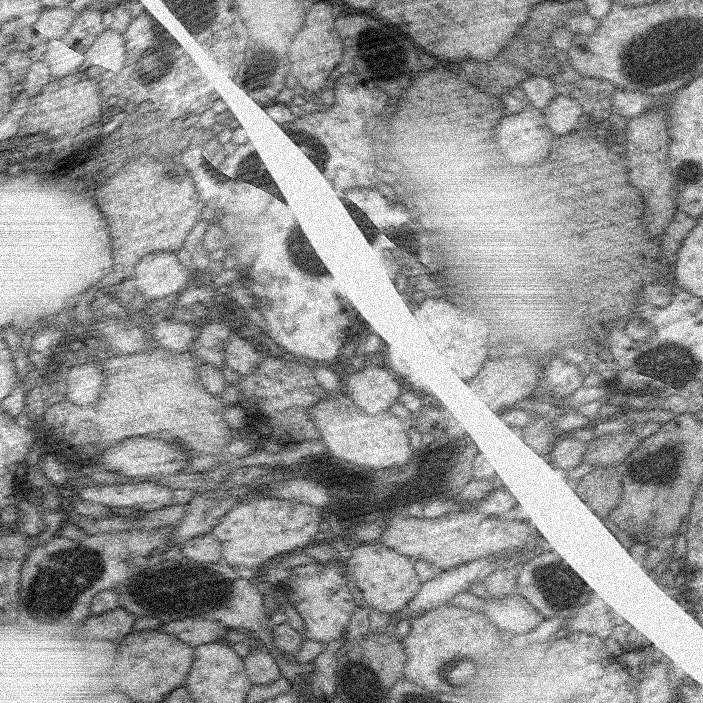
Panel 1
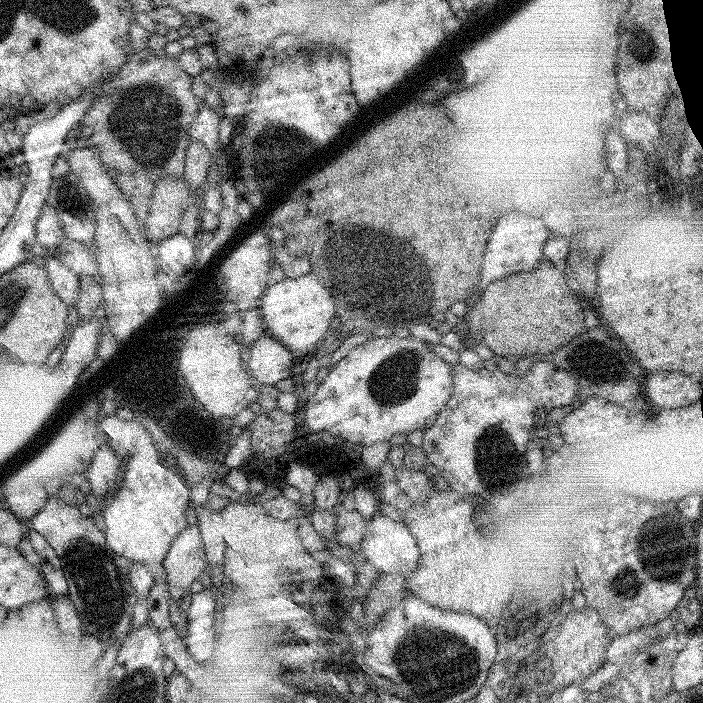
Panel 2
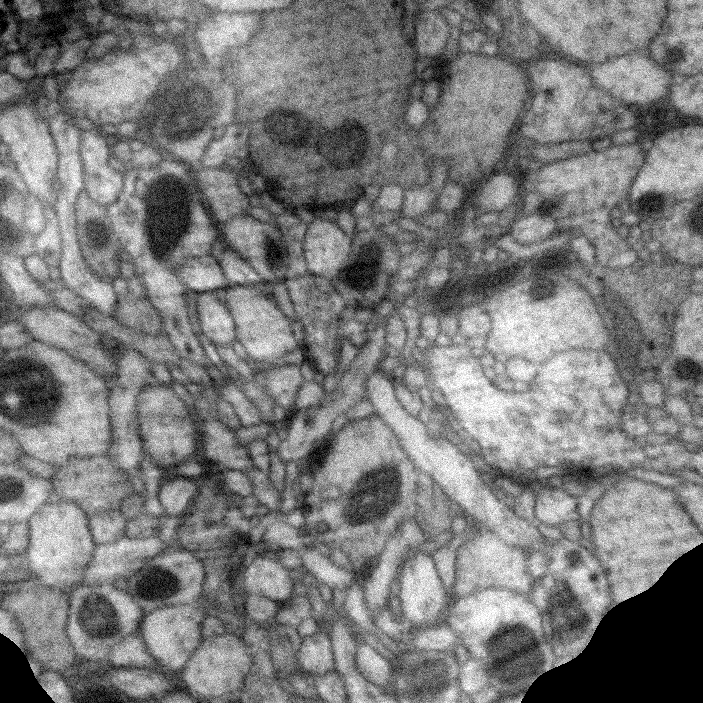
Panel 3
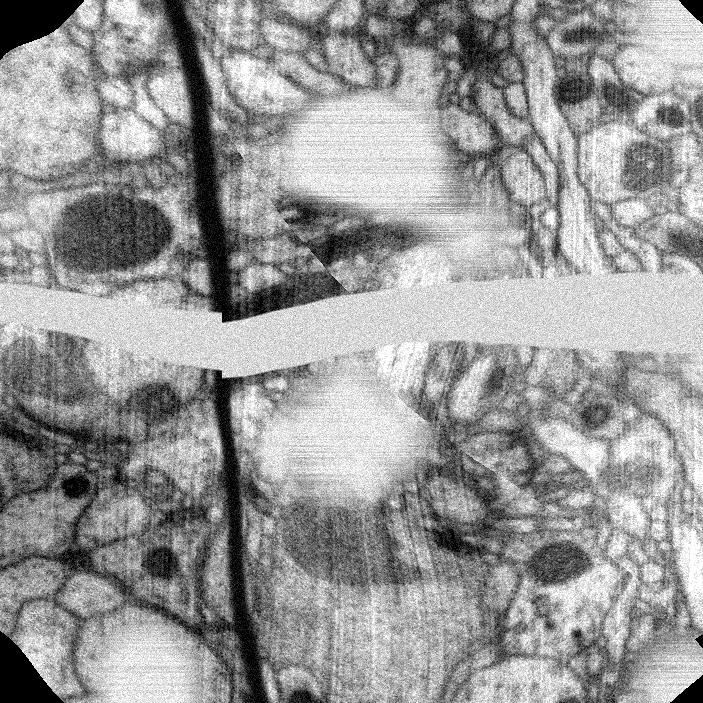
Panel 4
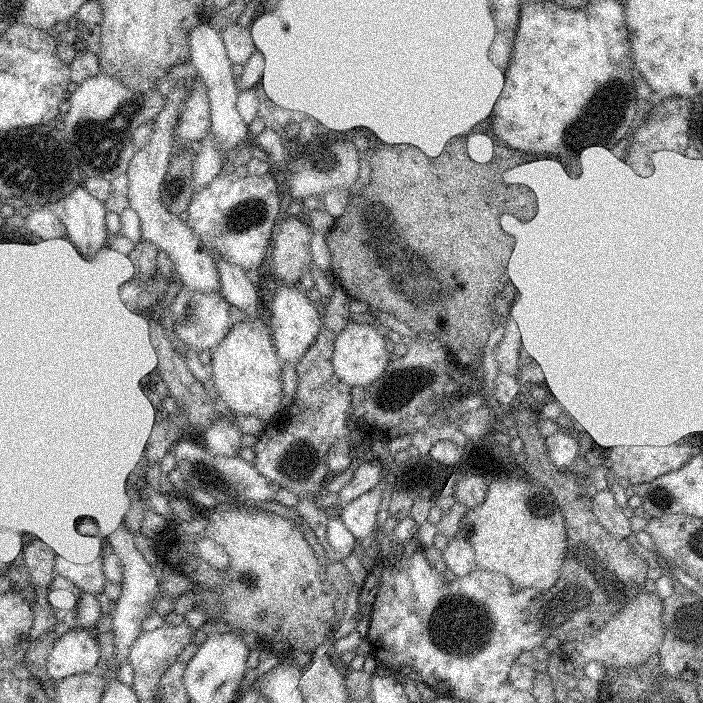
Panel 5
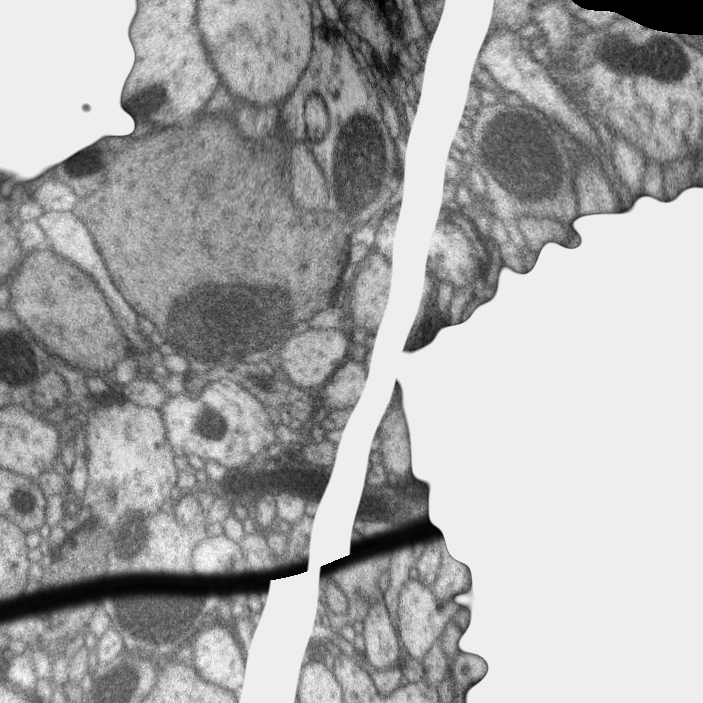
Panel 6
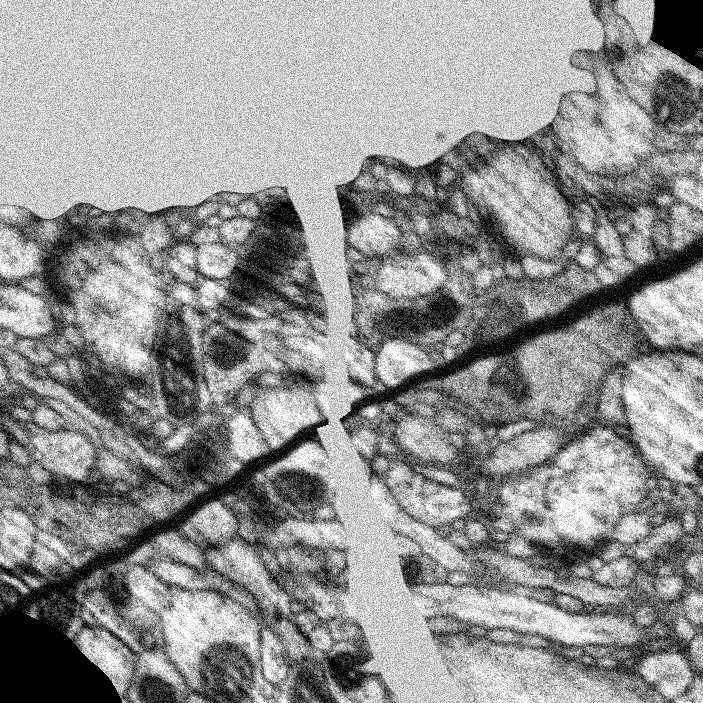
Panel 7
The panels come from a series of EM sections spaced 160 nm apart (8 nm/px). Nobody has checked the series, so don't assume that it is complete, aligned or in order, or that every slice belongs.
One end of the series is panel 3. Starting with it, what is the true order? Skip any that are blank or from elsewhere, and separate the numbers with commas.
3, 5, 7, 4, 6, 2, 1

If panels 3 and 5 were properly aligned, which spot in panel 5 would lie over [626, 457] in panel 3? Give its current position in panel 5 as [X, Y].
[477, 693]

